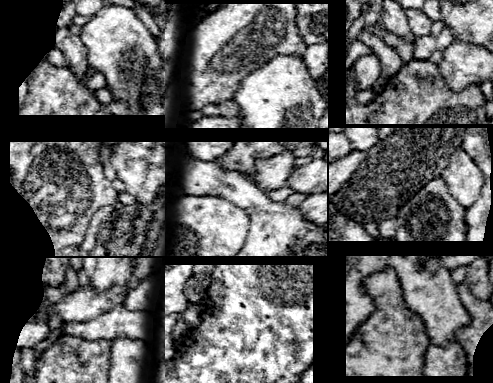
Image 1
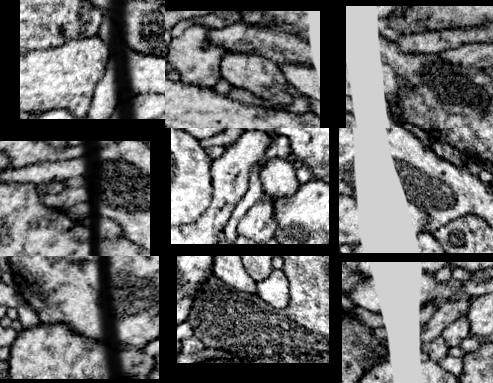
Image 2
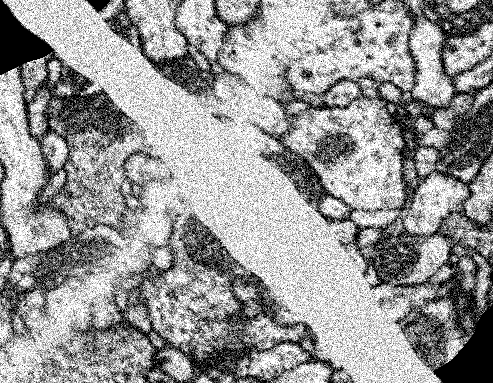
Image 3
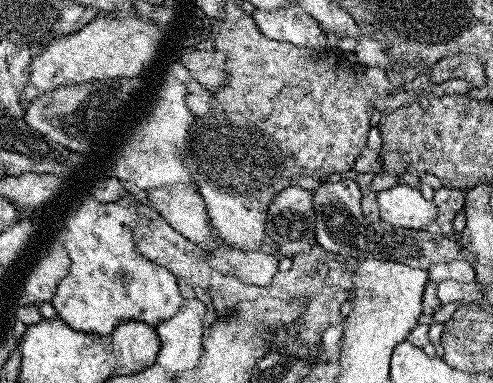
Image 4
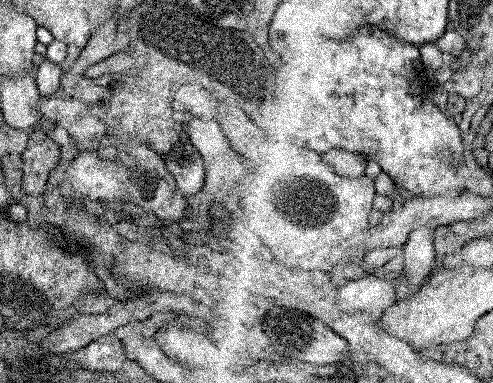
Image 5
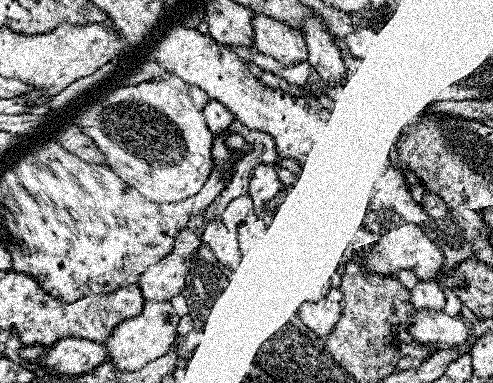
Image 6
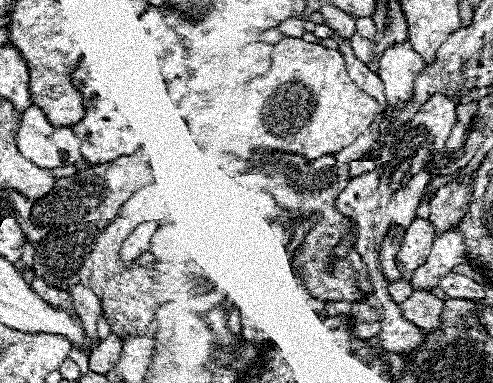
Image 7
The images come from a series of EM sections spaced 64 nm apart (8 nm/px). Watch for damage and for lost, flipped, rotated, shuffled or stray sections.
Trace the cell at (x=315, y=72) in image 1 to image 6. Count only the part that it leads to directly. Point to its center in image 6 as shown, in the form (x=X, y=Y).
(x=427, y=295)

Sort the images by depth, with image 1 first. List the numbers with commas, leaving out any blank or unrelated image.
1, 2, 6, 5, 7, 3, 4

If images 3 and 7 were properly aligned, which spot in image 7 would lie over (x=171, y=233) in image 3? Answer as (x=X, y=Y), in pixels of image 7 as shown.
(x=275, y=200)

